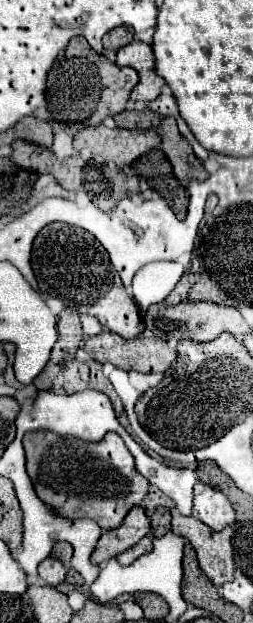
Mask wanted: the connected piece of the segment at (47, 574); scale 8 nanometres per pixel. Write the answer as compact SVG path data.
M47 557L39 565L39 577L43 579L43 583L47 583L51 587L57 587L65 579L65 573L67 573L65 565L59 559L53 559L53 557Z

